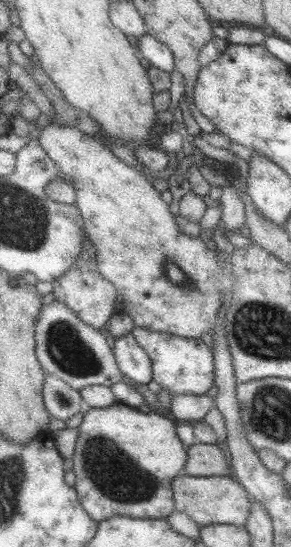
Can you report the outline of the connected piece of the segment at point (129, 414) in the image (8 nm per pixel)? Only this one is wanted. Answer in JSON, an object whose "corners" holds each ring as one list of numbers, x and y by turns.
{"corners":[[117,402,111,407,86,408,83,410,82,423,77,427,78,439,72,461,77,491,82,509,94,520,104,521,114,516,133,518,167,518,174,510,172,482,183,474,188,454,187,447,176,434,179,423,169,415,156,410,141,413,138,408,128,407]]}

